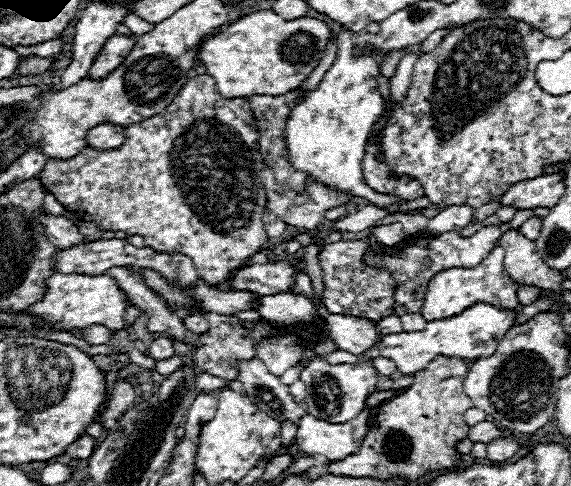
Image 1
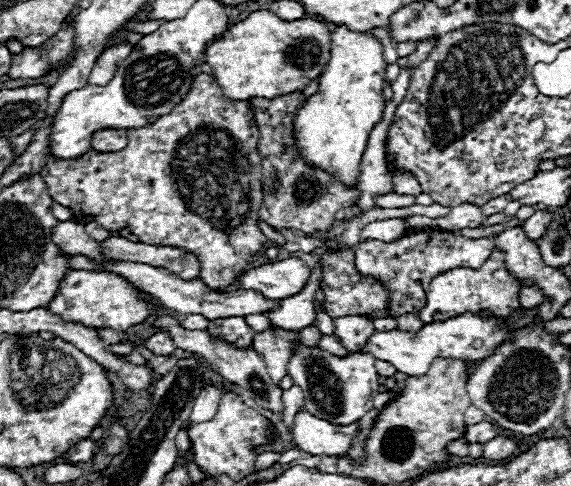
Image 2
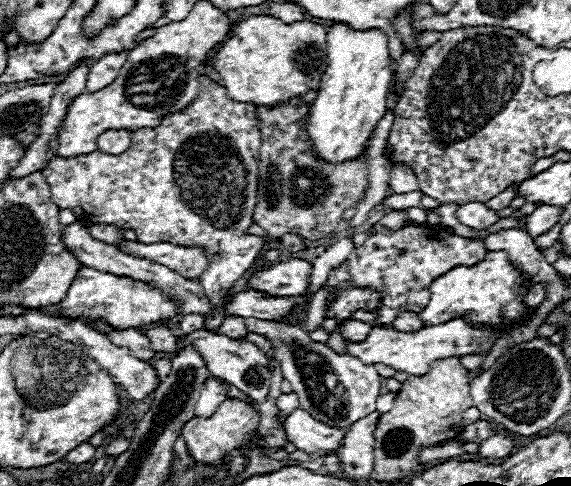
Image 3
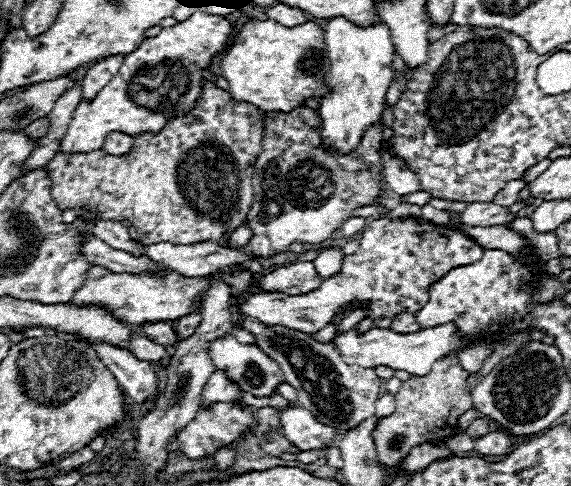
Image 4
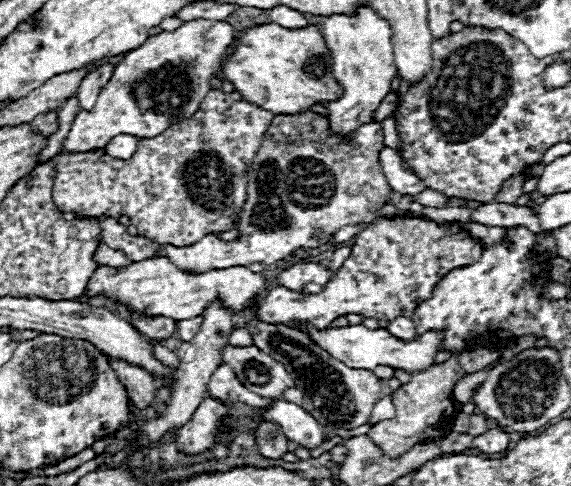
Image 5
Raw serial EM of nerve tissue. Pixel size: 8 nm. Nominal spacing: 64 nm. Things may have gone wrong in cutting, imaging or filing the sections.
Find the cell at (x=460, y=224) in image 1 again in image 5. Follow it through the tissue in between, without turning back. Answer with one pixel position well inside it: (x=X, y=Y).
(x=493, y=214)

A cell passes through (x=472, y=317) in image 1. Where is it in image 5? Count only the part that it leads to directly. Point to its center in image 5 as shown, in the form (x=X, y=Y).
(x=356, y=346)

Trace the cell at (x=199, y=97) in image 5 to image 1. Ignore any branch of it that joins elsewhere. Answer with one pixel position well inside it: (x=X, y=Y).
(x=152, y=77)

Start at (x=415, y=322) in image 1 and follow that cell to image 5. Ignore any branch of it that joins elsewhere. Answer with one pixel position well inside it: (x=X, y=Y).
(x=404, y=328)

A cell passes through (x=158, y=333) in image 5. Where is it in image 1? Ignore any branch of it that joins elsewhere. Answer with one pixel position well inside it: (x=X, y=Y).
(x=163, y=348)

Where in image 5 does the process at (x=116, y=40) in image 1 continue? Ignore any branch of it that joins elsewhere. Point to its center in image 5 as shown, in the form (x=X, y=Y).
(x=88, y=93)

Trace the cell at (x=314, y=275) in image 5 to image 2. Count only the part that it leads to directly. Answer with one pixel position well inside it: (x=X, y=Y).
(x=282, y=279)

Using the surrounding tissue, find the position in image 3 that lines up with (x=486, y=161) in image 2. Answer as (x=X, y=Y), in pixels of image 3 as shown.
(x=486, y=161)

